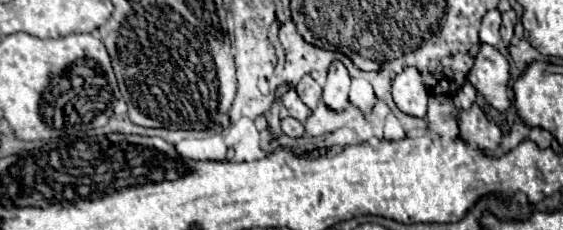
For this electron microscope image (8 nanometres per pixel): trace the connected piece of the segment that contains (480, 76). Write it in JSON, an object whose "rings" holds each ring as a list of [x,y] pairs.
{"rings":[[[485,43],[481,45],[481,51],[475,57],[475,65],[469,71],[467,79],[497,111],[509,109],[509,63],[495,47]]]}

